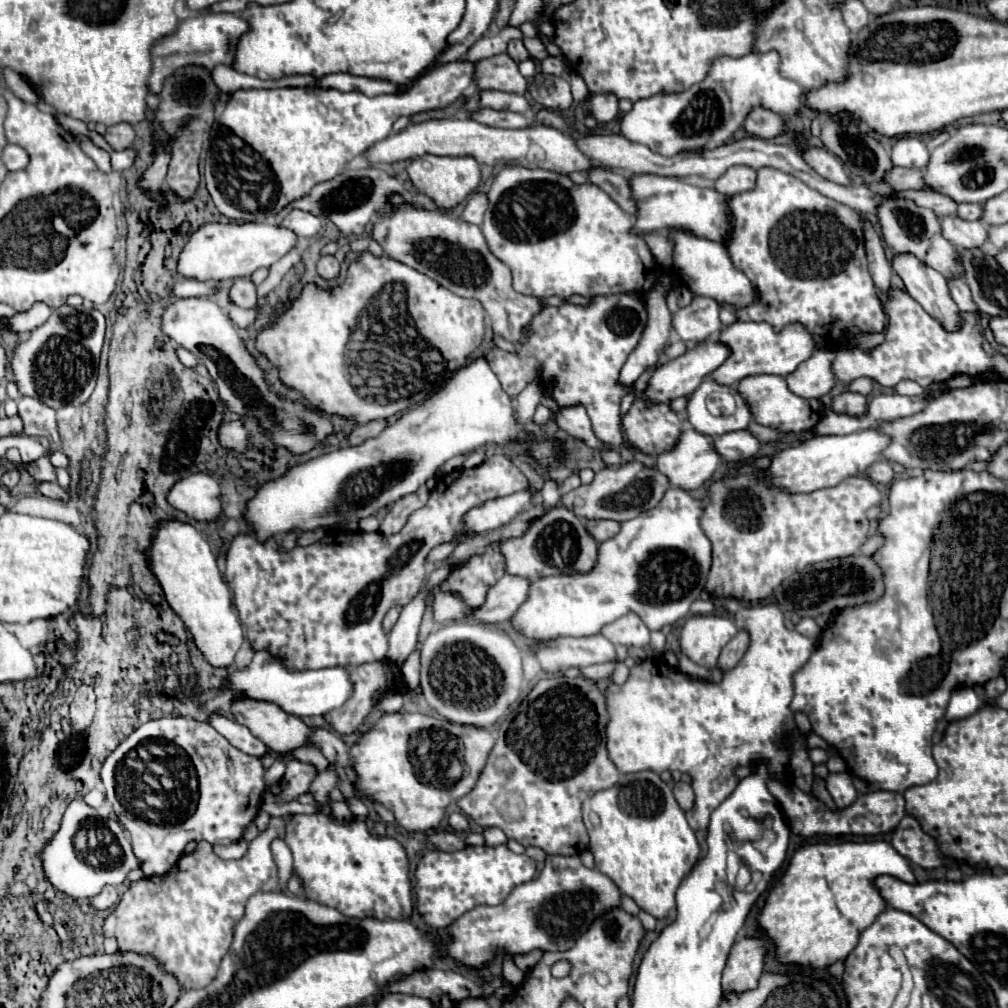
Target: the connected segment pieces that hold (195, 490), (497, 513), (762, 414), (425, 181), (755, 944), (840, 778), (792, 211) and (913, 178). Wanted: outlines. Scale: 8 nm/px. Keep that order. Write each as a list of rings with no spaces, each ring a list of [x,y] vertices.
[[[204,472],[190,474],[174,482],[174,486],[168,490],[166,500],[170,506],[196,520],[214,520],[222,510],[220,486],[212,476]]]
[[[522,490],[522,492],[516,492],[516,494],[500,498],[500,500],[490,500],[488,504],[484,504],[480,508],[472,508],[472,512],[468,512],[468,516],[464,516],[466,532],[484,534],[498,526],[504,526],[510,522],[510,518],[514,518],[518,512],[522,512],[530,504],[530,500],[532,500],[532,492]]]
[[[770,374],[746,376],[738,382],[736,390],[750,406],[754,422],[768,426],[768,428],[774,428],[778,432],[784,432],[784,434],[788,434],[788,432],[794,432],[794,434],[812,432],[820,420],[820,406],[814,406],[814,400],[806,400],[806,398],[792,394],[782,376],[770,376]]]
[[[422,156],[416,158],[408,164],[408,176],[416,192],[426,194],[436,202],[440,210],[448,210],[458,206],[464,198],[468,198],[480,184],[480,164],[472,160],[472,156],[462,156],[462,158],[452,158],[452,156]]]
[[[742,938],[732,946],[728,964],[722,976],[724,992],[744,992],[756,988],[760,974],[764,972],[766,942],[760,938]]]
[[[838,772],[836,778],[830,774],[826,782],[828,782],[826,786],[838,808],[846,808],[848,804],[852,804],[852,800],[856,800],[856,788],[848,772]]]
[[[760,168],[756,176],[752,190],[728,198],[732,234],[726,240],[726,248],[734,266],[744,272],[756,288],[756,300],[746,308],[736,308],[736,318],[766,322],[774,332],[798,322],[812,334],[816,350],[838,350],[852,334],[884,332],[888,314],[868,272],[862,216],[844,204],[836,204],[836,200],[820,196],[820,192],[782,170]]]
[[[894,166],[884,174],[884,182],[894,188],[894,190],[904,190],[904,188],[922,188],[922,190],[930,190],[922,180],[922,170],[918,168],[900,168]]]

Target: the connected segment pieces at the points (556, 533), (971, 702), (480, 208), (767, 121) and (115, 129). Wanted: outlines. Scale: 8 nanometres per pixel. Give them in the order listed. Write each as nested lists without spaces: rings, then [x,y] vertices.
[[[552,508],[542,518],[536,518],[524,536],[510,538],[504,542],[498,542],[498,548],[504,556],[504,570],[506,574],[520,576],[526,580],[538,580],[540,576],[554,576],[564,574],[572,570],[588,572],[588,568],[594,568],[596,564],[596,552],[598,544],[584,532],[584,520],[580,520],[574,512],[568,512],[568,508]]]
[[[959,686],[953,690],[950,702],[948,702],[948,710],[946,710],[946,720],[958,720],[958,718],[968,718],[972,716],[978,708],[982,706],[982,700],[978,698],[978,694],[974,692],[973,687]]]
[[[476,192],[476,194],[470,196],[470,200],[468,200],[468,204],[466,204],[466,208],[464,208],[464,212],[462,212],[460,218],[462,218],[464,222],[470,222],[470,224],[480,226],[486,208],[488,208],[488,198],[486,198],[486,194]]]
[[[754,108],[748,114],[748,120],[744,124],[744,130],[750,136],[770,140],[770,138],[776,138],[776,136],[784,134],[788,128],[786,128],[784,116],[774,114],[774,112],[768,112],[766,108]]]
[[[114,124],[108,126],[104,140],[110,144],[112,150],[126,150],[134,142],[134,130],[130,124]]]

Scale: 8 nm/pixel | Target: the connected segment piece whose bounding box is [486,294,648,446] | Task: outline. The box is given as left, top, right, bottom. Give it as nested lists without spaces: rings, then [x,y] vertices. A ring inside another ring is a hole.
[[[612,294],[612,296],[596,296],[590,306],[582,308],[576,304],[563,304],[560,308],[544,308],[540,316],[536,316],[532,324],[532,340],[524,344],[518,354],[510,354],[498,348],[492,348],[486,356],[492,372],[496,372],[502,388],[516,398],[530,380],[534,380],[534,372],[540,374],[542,382],[546,382],[546,392],[552,394],[560,406],[568,404],[584,404],[588,410],[588,416],[592,420],[592,428],[598,440],[602,440],[608,446],[620,446],[622,434],[620,434],[620,398],[626,396],[626,388],[618,384],[618,372],[624,366],[630,352],[638,346],[638,340],[646,328],[648,312],[640,298],[630,294]]]

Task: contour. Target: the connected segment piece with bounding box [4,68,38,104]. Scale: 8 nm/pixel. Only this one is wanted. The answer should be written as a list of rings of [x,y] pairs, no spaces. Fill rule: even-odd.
[[[4,68],[4,82],[6,82],[6,86],[14,92],[16,98],[20,98],[20,100],[24,100],[24,102],[28,102],[28,104],[36,104],[36,102],[38,102],[36,90],[34,90],[20,74],[12,72],[10,68]]]

